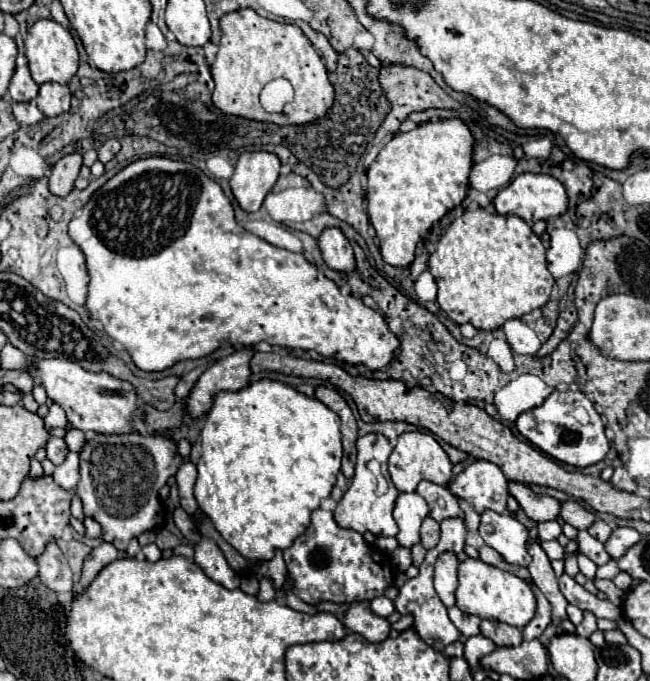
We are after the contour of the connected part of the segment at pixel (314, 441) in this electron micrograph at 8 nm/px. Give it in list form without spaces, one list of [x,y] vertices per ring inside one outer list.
[[[257,380],[247,384],[245,388],[237,390],[237,392],[217,392],[211,410],[206,414],[205,426],[201,430],[201,460],[197,462],[197,484],[195,484],[195,500],[199,504],[199,508],[209,516],[209,520],[213,522],[213,526],[217,528],[217,532],[243,556],[249,560],[269,560],[273,558],[275,550],[285,550],[287,546],[291,546],[291,542],[303,534],[311,522],[311,512],[315,508],[319,508],[321,500],[329,498],[331,488],[335,484],[335,478],[341,470],[341,459],[343,456],[342,438],[339,432],[339,418],[335,412],[331,412],[323,402],[319,402],[317,398],[307,398],[305,394],[301,394],[299,390],[277,382],[277,380]]]

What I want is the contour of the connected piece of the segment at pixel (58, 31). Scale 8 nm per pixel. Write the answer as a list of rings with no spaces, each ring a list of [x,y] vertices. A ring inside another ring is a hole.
[[[37,20],[25,38],[25,56],[29,60],[29,70],[31,76],[37,84],[45,84],[45,82],[57,82],[57,84],[69,84],[69,80],[75,76],[77,72],[77,62],[79,62],[79,54],[77,54],[77,46],[75,40],[71,36],[71,32],[67,28],[63,28],[59,22],[55,20]]]

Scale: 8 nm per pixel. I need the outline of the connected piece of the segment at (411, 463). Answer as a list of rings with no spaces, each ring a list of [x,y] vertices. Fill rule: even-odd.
[[[405,432],[399,436],[395,450],[389,456],[389,474],[399,492],[415,492],[421,480],[429,480],[433,484],[445,486],[451,478],[453,464],[439,442],[427,432]]]

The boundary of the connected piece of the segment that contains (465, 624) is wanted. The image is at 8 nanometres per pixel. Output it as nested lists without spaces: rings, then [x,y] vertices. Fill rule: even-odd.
[[[453,606],[453,608],[449,608],[449,618],[451,618],[451,622],[459,628],[459,632],[463,634],[463,636],[477,636],[479,634],[479,618],[475,618],[475,616],[471,616],[471,614],[463,614],[457,606]]]

